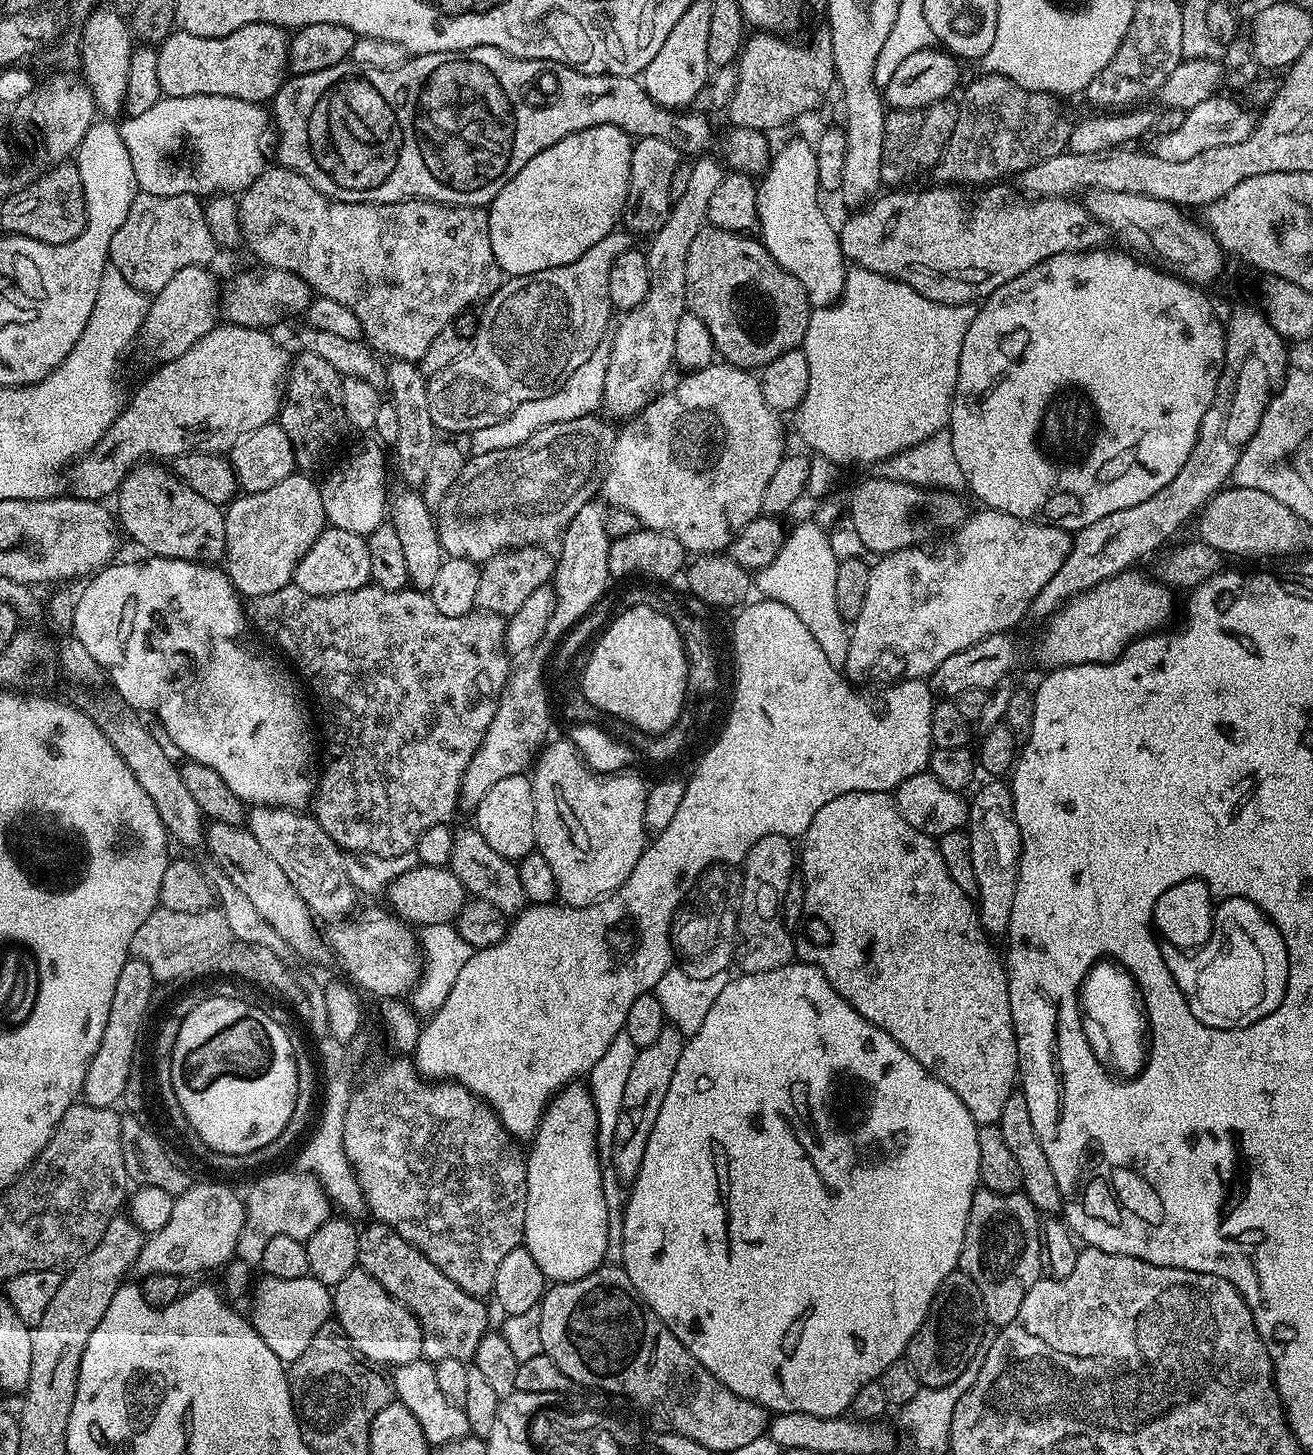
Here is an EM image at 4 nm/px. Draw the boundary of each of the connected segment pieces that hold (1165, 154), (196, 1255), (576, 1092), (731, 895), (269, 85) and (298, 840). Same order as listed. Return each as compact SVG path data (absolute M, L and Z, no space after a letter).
M1217 94L1206 98L1206 102L1198 102L1198 106L1187 109L1179 126L1174 130L1161 131L1156 140L1154 155L1162 158L1162 162L1187 162L1197 154L1206 150L1214 150L1214 146L1234 146L1238 142L1246 142L1258 123L1257 113L1247 112L1231 95Z
M196 1184L175 1197L166 1226L145 1239L134 1265L141 1277L152 1272L165 1272L188 1278L191 1272L208 1272L227 1265L236 1256L238 1238L242 1234L244 1200L224 1184Z
M573 1082L568 1084L552 1097L548 1104L548 1109L542 1114L540 1125L536 1128L536 1135L531 1141L532 1153L527 1153L528 1169L526 1170L526 1222L524 1223L524 1243L523 1248L528 1251L530 1258L538 1262L538 1270L542 1270L545 1281L552 1284L569 1284L575 1280L586 1278L595 1268L601 1267L605 1263L604 1255L608 1252L608 1207L606 1206L606 1194L604 1193L604 1173L605 1169L600 1168L601 1149L598 1147L598 1114L594 1110L592 1093L588 1091L583 1083Z
M713 866L696 881L690 895L672 917L672 950L679 968L690 978L710 978L733 967L738 933L736 923L740 917L740 885L742 872L736 866Z
M251 24L222 38L198 38L174 30L155 49L158 84L164 96L222 94L257 102L271 101L288 72L289 33L273 24Z
M256 806L247 813L246 827L258 838L258 846L278 862L282 874L286 874L294 890L298 890L313 917L324 922L339 922L357 911L358 893L348 877L345 853L332 841L330 834L322 830L315 815L295 808Z

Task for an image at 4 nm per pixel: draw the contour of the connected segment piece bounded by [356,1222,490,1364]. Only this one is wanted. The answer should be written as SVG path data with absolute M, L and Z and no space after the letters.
M368 1222L365 1228L359 1229L359 1233L357 1265L376 1279L399 1304L405 1304L416 1315L416 1321L422 1326L423 1359L433 1364L446 1358L471 1361L478 1350L478 1342L482 1342L484 1333L490 1328L488 1312L484 1309L485 1301L479 1296L466 1294L466 1290L462 1290L458 1282L450 1282L450 1278L446 1278L446 1274L442 1274L442 1270L438 1270L438 1266L434 1266L434 1262L430 1262L430 1258L426 1258L422 1250L410 1246L410 1242L406 1242L402 1234L398 1234L390 1226Z

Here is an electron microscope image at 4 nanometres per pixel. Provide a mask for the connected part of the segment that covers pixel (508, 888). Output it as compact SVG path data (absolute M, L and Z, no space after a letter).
M475 826L460 829L457 827L453 831L452 837L454 844L450 850L447 867L452 869L458 882L462 882L465 893L477 900L491 902L493 906L498 906L498 910L502 910L504 916L509 918L514 918L519 912L523 912L528 904L528 899L526 890L522 890L522 881L518 879L516 864L502 858L502 854L496 853L486 843L486 838L482 838L482 834L478 834Z

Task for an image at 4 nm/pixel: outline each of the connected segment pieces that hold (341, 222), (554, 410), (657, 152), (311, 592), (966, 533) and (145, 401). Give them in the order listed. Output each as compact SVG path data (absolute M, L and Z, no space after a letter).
M279 166L265 167L260 177L239 193L240 206L240 234L243 243L268 268L281 268L287 272L298 274L312 287L316 296L334 298L334 302L342 302L346 310L351 310L357 316L364 331L363 339L373 352L384 358L397 360L411 360L418 362L430 347L430 342L442 332L460 313L467 313L471 304L479 305L487 302L502 283L502 273L498 262L494 258L494 250L490 250L490 222L487 211L480 206L445 206L433 204L431 200L399 200L393 204L347 204L341 200L333 200L331 196L324 196L300 172Z
M604 335L602 342L594 346L594 354L590 354L590 358L586 358L586 362L582 362L582 366L578 366L578 370L574 370L574 374L570 374L570 378L566 378L566 382L554 390L554 394L546 398L534 398L534 402L522 402L522 406L518 406L518 410L511 412L502 422L471 433L471 451L475 454L490 454L496 448L513 448L546 426L593 415L604 403L606 366L610 366L611 345L611 335Z
M639 138L633 143L630 158L630 186L622 217L623 227L627 231L637 237L648 238L666 222L674 199L670 182L674 182L674 170L678 170L680 163L682 163L682 153L662 138Z
M328 526L298 562L294 583L308 596L329 596L342 594L346 590L365 588L371 578L370 546L367 539L350 530L338 530Z
M984 508L979 511L973 516L971 513L957 531L951 533L943 542L937 543L940 545L937 546L936 552L924 552L928 550L923 547L907 548L881 555L877 559L880 561L871 565L870 586L866 590L866 602L862 605L862 614L858 614L858 618L854 621L854 627L851 629L848 657L843 667L843 671L849 677L860 676L863 672L870 671L875 666L876 659L883 652L897 652L898 655L904 656L904 664L908 667L907 675L909 677L931 677L932 671L938 666L942 666L942 662L946 662L946 658L950 658L950 654L958 654L958 650L973 648L978 642L982 642L987 636L992 636L996 632L1007 633L1012 630L1008 628L1014 627L1024 615L1026 617L1029 615L1034 598L1038 598L1042 586L1046 586L1046 582L1050 582L1050 578L1054 578L1054 574L1058 574L1058 566L1062 566L1062 562L1066 562L1066 556L1072 549L1073 533L1053 524L1025 522L1022 518L1014 518L1014 514L1006 514L993 508Z
M220 322L210 330L210 334L198 338L198 342L194 342L194 346L186 350L186 354L163 361L153 376L148 376L141 382L140 389L133 396L131 393L130 399L116 421L106 430L106 434L86 455L71 465L66 476L71 495L78 499L107 501L115 497L126 474L141 463L142 458L175 458L187 452L224 454L246 434L258 430L258 426L273 423L279 417L284 401L290 353L272 334L263 328L247 328Z

